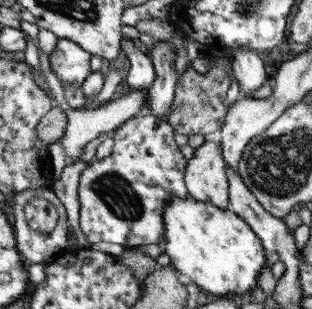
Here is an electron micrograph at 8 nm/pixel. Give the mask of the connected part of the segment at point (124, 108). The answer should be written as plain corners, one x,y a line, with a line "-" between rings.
21,18
19,29
24,33
27,33
27,35
36,45
38,61
40,69
43,73
43,77
45,78
45,83
50,89
50,93
56,102
56,107
59,107
60,110
66,114
66,127
63,136
61,137
60,143
64,149
66,159
72,159
70,164
73,164
76,161
76,157
80,155
80,151
82,151
82,147
84,147
86,143
97,138
100,133
110,134
110,132
114,132
116,128
120,127
124,122
128,121
134,115
142,113
142,109
146,107
145,102
147,102
147,92
130,91
129,94
126,94
126,96
116,98
114,101
108,101
104,105
99,106
99,108
72,109
67,105
64,99
63,88
60,85
60,81
58,81
58,79
54,76
54,73
50,72
50,69
48,68
48,66
50,66
48,55
40,50
40,48
37,46
37,36
40,30
37,28
36,24
30,24
30,22
26,22
26,20
22,20

